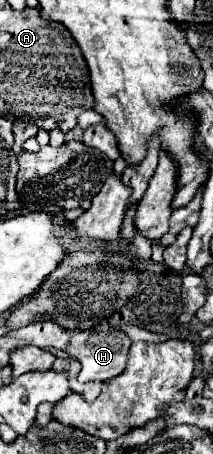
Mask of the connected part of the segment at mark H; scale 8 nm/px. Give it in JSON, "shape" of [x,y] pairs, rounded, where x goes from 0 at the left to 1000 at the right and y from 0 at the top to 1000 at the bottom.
{"shape":[[[366,729],[338,733],[319,764],[300,769],[329,786],[385,800],[366,839],[507,839],[582,817],[601,791],[610,742],[582,729]]]}

